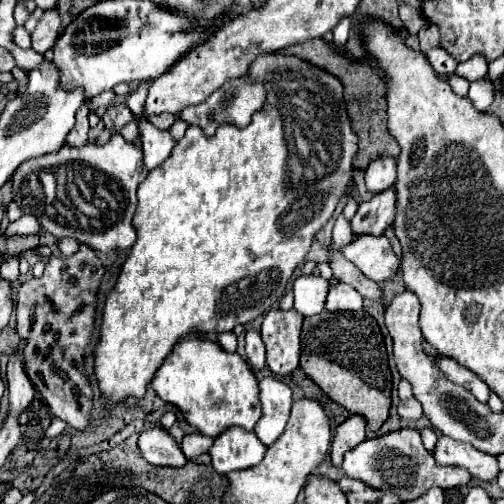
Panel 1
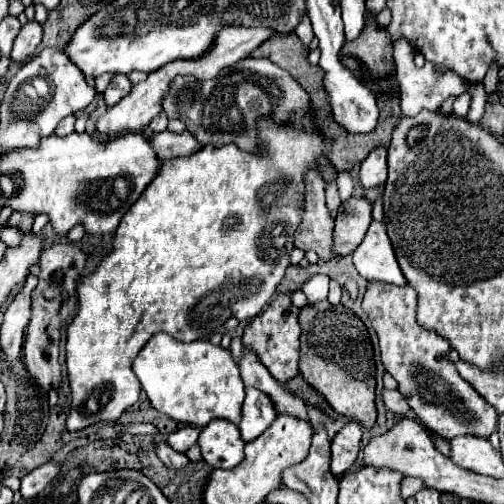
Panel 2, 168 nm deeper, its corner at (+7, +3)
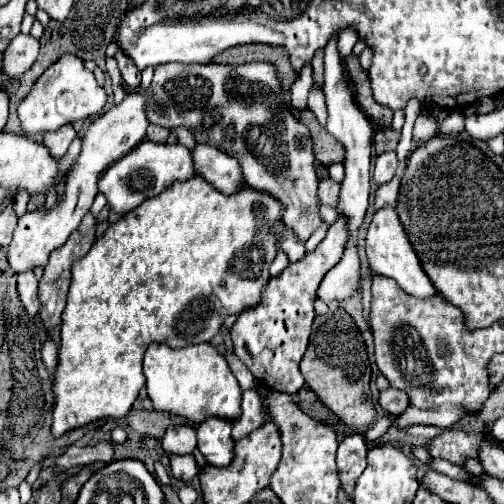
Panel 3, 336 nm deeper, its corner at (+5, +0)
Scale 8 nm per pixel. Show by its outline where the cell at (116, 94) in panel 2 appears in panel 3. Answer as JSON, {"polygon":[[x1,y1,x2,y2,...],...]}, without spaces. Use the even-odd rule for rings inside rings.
{"polygon":[[117,52,117,54,115,54,115,60,117,60,117,64,119,64,121,78,123,78,123,82,125,82,125,90,127,90,127,94,131,94,131,90,139,88,139,84,141,84,141,72,135,68,135,64,131,64,131,62,127,60,127,56,123,56,123,52]]}

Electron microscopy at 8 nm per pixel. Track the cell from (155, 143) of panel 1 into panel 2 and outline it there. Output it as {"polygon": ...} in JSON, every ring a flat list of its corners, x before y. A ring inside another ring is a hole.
{"polygon":[[163,131,163,133,153,135,151,143,157,149,161,161,175,159,175,157,189,157,203,147,189,131,183,131,183,133]]}

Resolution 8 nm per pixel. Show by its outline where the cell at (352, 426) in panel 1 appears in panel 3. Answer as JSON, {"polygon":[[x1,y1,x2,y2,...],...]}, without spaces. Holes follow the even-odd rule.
{"polygon":[[361,434,345,436,339,442,337,472,339,472,339,480,347,496,351,496,355,488,355,480,361,476,365,468,365,458,367,458,367,444]]}

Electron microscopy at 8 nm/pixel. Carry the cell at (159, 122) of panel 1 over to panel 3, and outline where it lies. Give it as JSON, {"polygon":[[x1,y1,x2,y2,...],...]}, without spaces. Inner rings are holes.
{"polygon":[[151,124,151,126,147,128,147,140,151,140,151,142,165,142,167,136,169,136,169,130,163,128,163,126]]}

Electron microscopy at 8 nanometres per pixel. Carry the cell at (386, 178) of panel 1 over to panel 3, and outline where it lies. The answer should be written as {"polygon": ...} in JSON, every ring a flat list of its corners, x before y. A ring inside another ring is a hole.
{"polygon":[[383,152,381,156,377,156,375,160,375,168,373,168,373,182,375,184,385,184,393,178,395,170,399,166,397,154,395,152]]}

